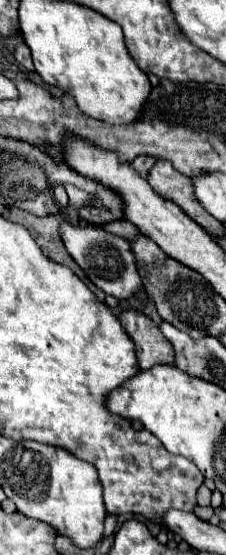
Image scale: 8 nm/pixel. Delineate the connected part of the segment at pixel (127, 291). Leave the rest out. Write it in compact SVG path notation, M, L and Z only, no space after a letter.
M62 225L60 231L62 231L62 239L64 239L68 253L76 259L76 263L82 267L82 271L88 275L88 279L96 287L100 287L104 293L122 301L122 299L132 297L142 287L140 275L138 275L138 269L134 263L134 255L130 251L130 243L126 239L104 233L102 229L98 229L94 225L86 227L86 229Z

